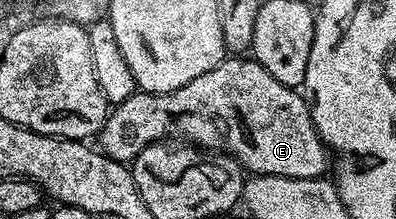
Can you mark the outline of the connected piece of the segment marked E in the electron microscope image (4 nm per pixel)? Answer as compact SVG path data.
M227 58L220 62L220 66L216 66L216 70L208 70L208 74L192 78L192 82L188 82L188 86L180 86L180 90L139 90L124 102L113 105L100 133L100 150L113 160L133 162L140 150L171 138L178 142L189 142L203 150L217 150L232 156L247 173L260 176L316 180L327 175L332 157L331 149L322 141L321 134L312 122L307 97L301 91L284 86L284 82L276 82L276 78L272 78L272 74L268 74L268 70L264 70L264 66L260 66L253 58Z

